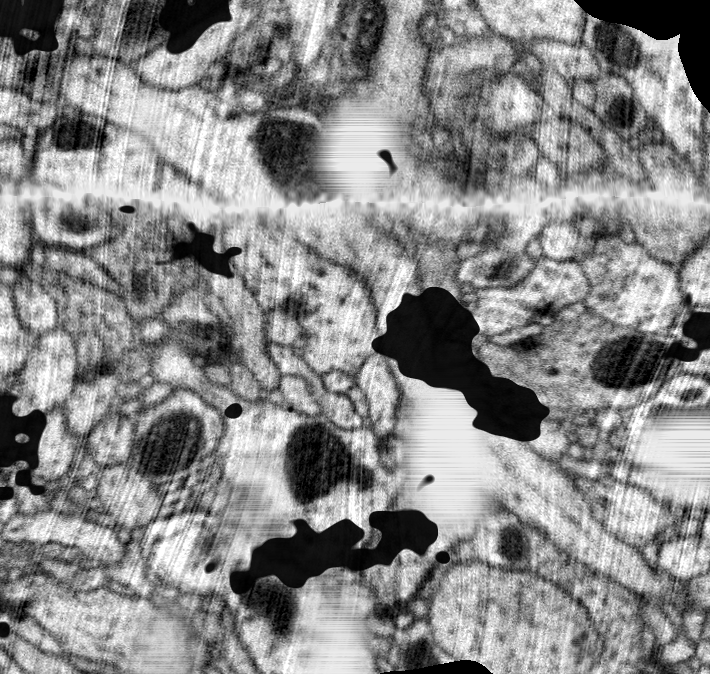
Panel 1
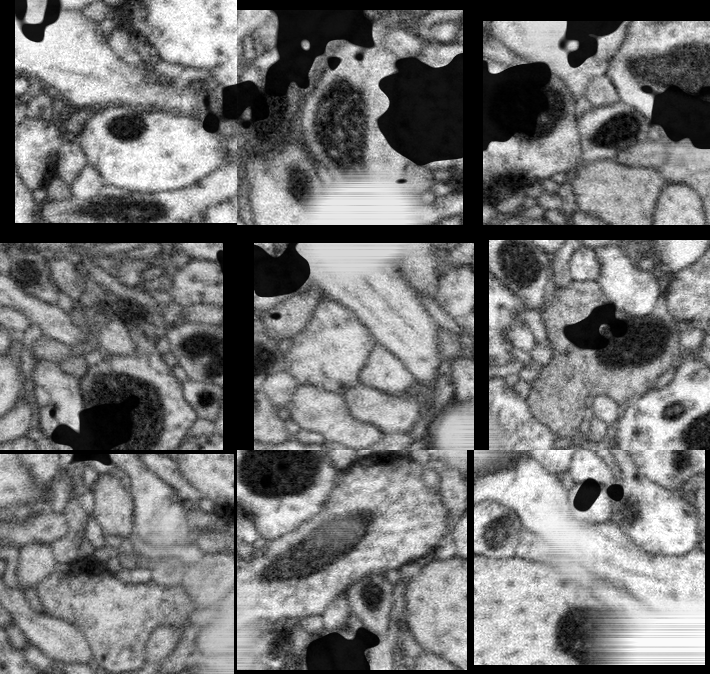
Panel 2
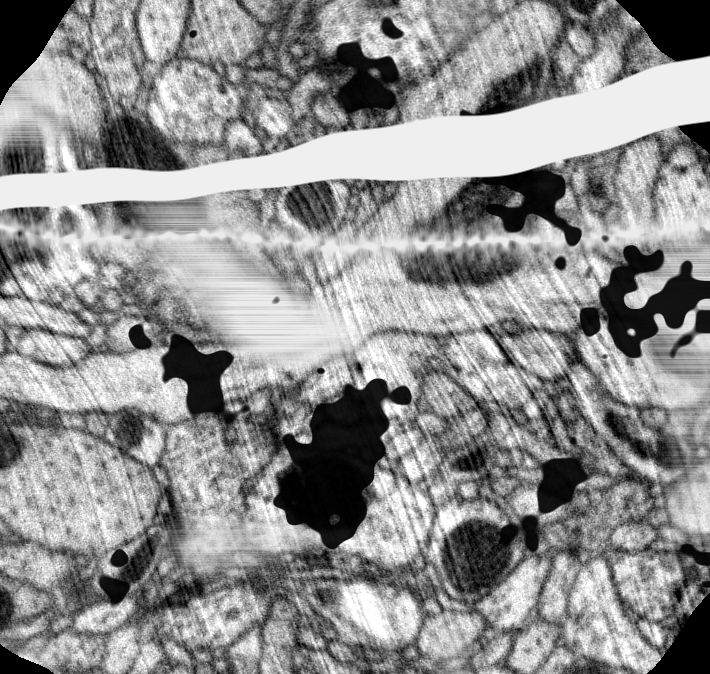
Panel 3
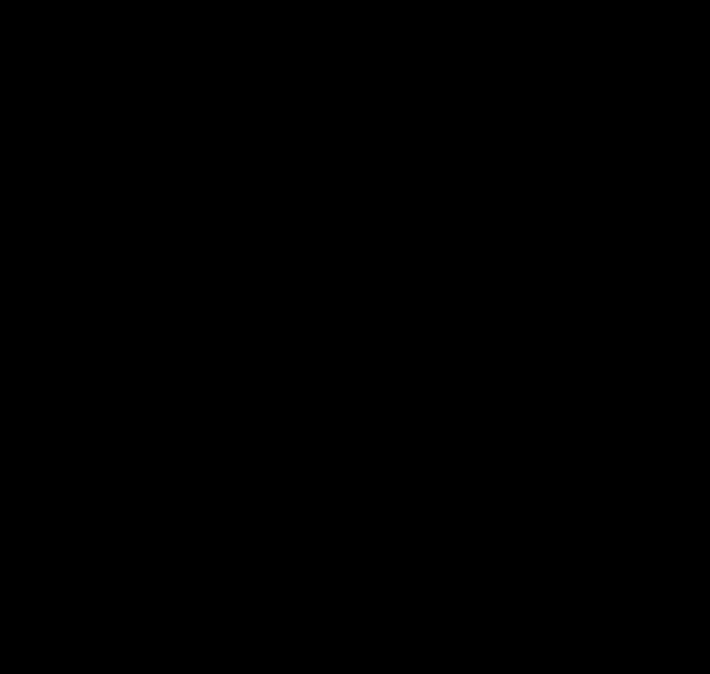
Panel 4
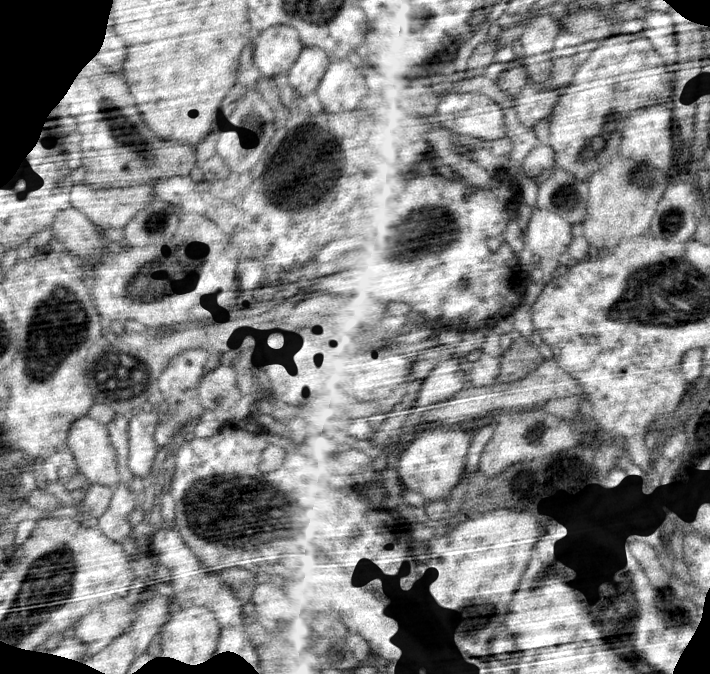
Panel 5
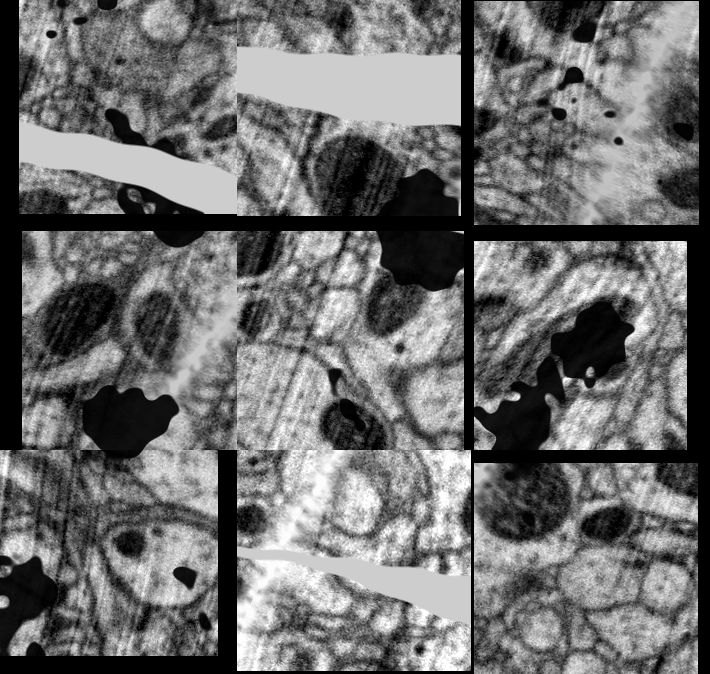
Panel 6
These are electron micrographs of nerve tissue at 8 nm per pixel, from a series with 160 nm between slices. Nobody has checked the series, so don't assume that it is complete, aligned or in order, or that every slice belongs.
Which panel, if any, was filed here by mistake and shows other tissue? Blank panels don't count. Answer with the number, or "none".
none

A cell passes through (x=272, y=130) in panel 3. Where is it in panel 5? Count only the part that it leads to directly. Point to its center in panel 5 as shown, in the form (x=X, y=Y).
(x=549, y=235)

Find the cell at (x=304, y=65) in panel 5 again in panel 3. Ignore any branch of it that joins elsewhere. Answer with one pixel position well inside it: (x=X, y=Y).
(x=21, y=313)

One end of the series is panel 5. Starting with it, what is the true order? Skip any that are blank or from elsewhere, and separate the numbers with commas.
5, 6, 2, 3, 1

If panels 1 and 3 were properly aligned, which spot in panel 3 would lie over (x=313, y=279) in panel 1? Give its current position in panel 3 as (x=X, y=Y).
(x=428, y=347)

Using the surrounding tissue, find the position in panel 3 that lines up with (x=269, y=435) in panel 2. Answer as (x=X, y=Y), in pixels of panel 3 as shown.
(x=390, y=474)

